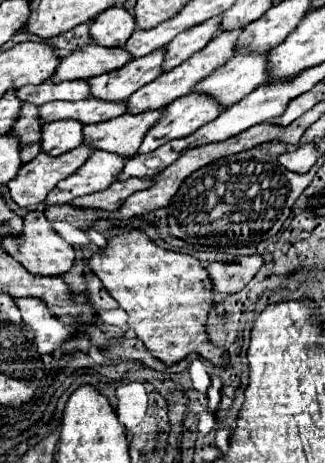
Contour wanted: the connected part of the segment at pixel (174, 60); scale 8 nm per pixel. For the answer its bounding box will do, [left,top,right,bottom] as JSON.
[163,17,221,71]

